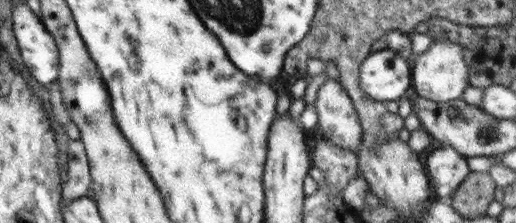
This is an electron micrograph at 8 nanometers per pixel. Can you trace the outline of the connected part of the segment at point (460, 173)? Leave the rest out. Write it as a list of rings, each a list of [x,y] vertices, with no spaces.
[[[443,146],[427,157],[426,174],[437,199],[449,200],[470,171],[467,156],[453,147]]]

